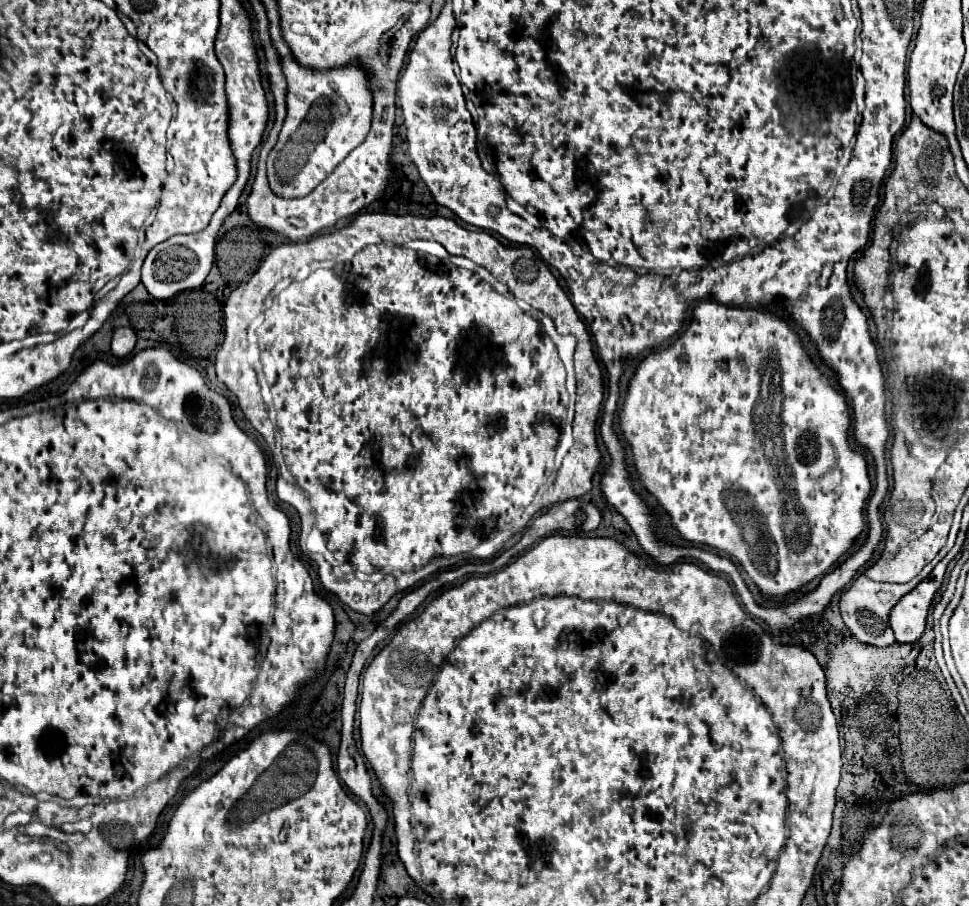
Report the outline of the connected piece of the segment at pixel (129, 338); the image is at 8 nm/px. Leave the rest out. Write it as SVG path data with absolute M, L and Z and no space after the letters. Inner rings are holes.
M118 327L114 331L114 337L112 337L112 353L116 357L126 357L134 351L134 345L136 345L136 333L132 327Z

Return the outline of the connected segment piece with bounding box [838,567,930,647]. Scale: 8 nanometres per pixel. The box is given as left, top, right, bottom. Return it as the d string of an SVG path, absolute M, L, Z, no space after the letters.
M926 567L908 583L896 585L896 583L876 583L872 579L868 579L866 575L858 575L848 589L840 591L840 599L838 599L838 609L840 615L846 623L846 627L862 641L868 645L876 645L876 647L884 647L884 645L892 645L896 639L892 635L892 629L888 625L888 613L890 609L900 601L902 595L906 595L908 591L912 591L922 579L926 579L930 575L930 571L926 571Z

